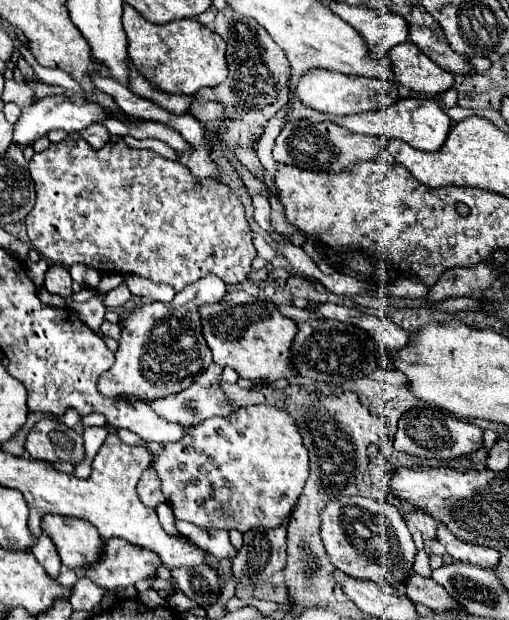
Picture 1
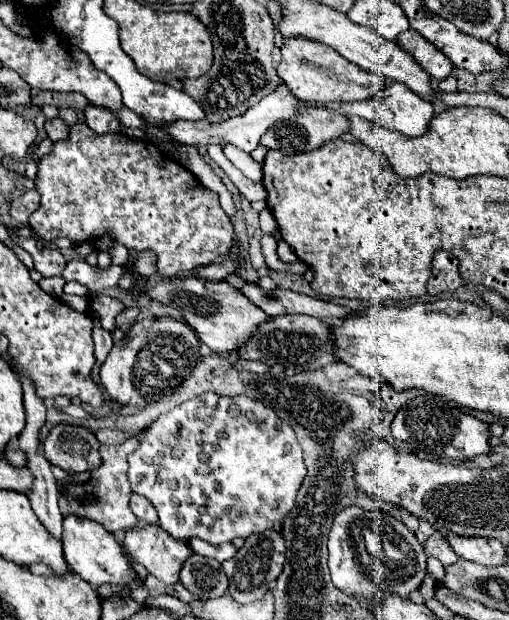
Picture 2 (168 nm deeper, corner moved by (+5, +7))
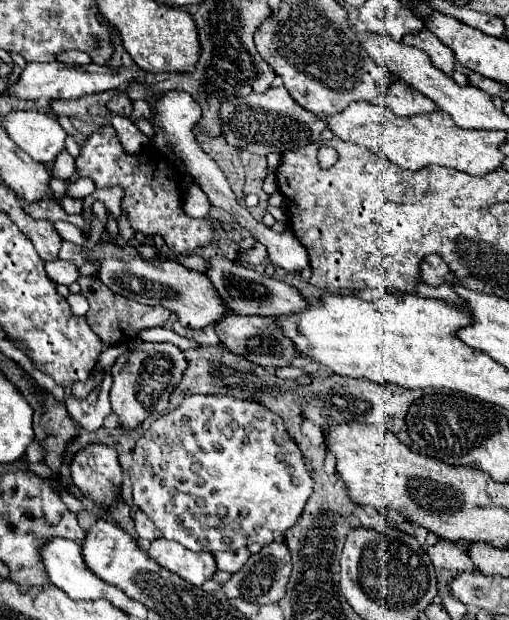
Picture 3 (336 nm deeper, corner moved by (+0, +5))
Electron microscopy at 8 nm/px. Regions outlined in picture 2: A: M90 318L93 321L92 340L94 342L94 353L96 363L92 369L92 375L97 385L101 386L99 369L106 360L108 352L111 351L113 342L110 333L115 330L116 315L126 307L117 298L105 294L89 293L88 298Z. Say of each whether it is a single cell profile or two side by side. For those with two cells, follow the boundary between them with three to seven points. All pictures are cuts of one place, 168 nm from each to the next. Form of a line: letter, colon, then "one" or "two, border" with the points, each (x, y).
A: two, border (90, 313), (93, 312), (98, 318), (100, 325), (110, 332)

